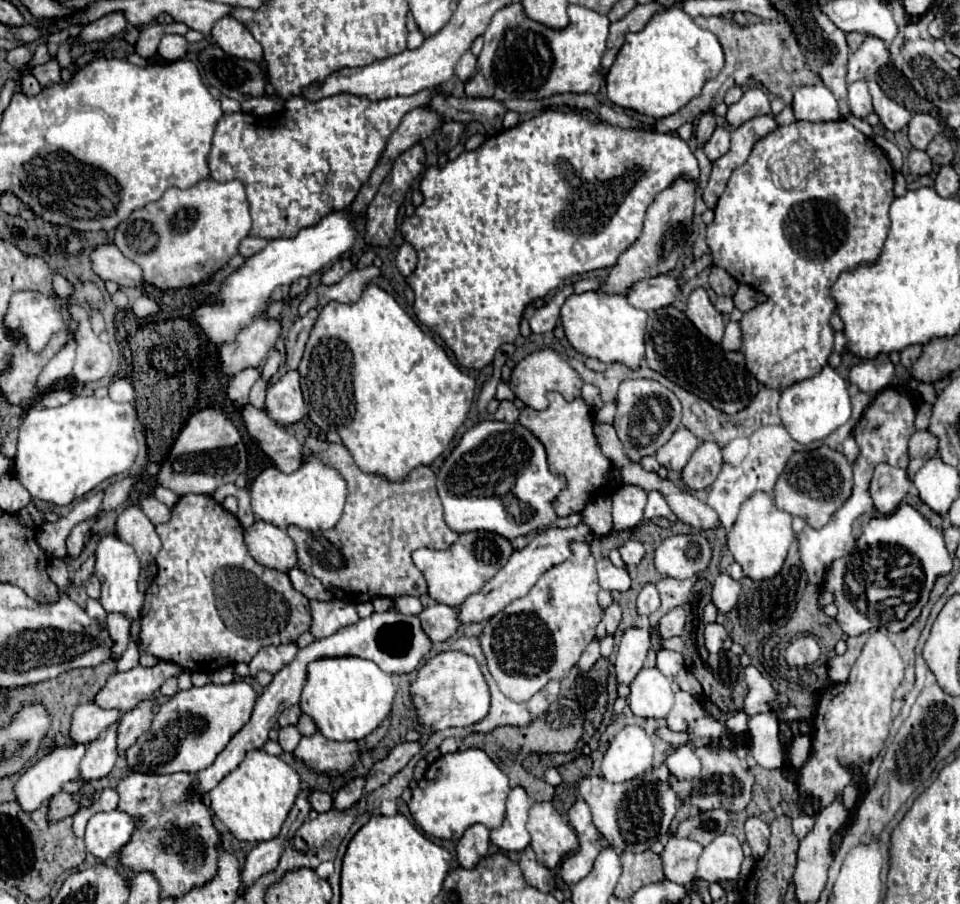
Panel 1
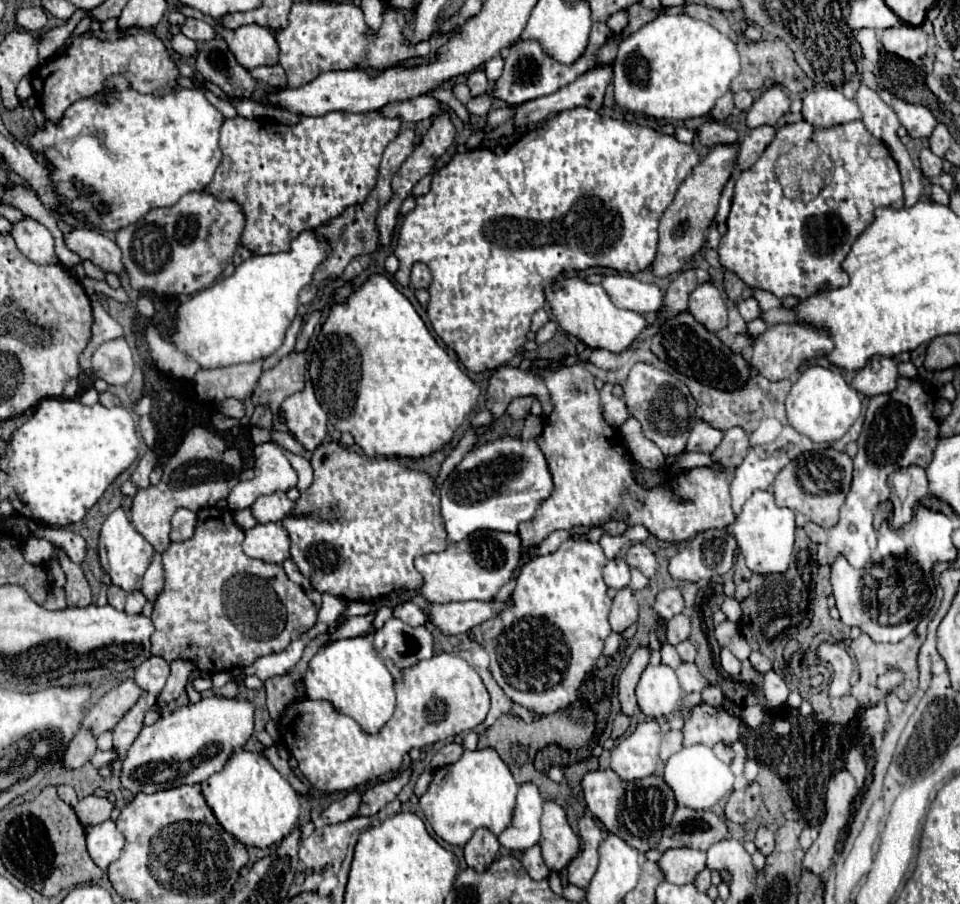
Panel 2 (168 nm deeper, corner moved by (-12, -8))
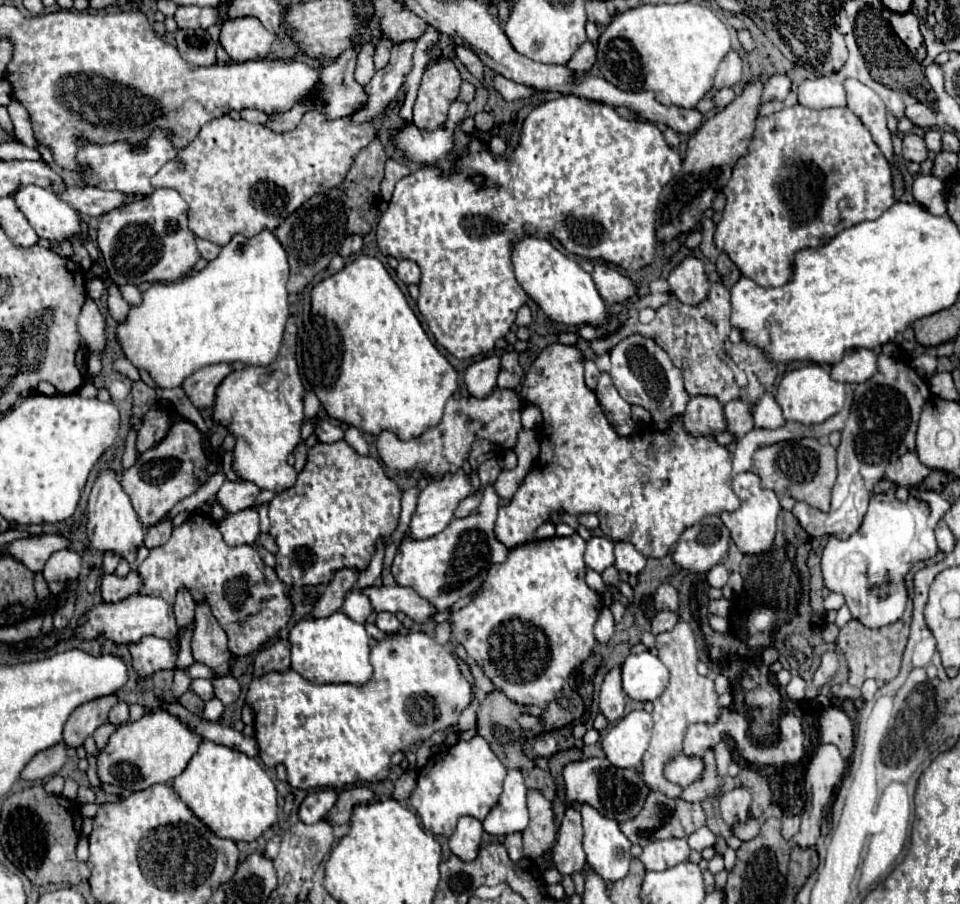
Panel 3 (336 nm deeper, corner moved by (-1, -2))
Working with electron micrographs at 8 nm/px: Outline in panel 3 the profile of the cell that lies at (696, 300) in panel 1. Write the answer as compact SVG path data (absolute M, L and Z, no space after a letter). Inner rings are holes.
M687 257L669 275L671 293L687 305L699 305L709 295L709 281L699 259Z

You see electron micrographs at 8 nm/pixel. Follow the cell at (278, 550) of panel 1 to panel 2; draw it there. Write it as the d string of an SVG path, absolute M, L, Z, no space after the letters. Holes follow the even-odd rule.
M258 523L244 531L242 549L248 557L280 565L290 557L290 539L280 523Z

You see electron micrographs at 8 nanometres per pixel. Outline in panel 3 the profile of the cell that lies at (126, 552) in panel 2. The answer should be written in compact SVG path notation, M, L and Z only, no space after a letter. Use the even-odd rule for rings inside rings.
M103 471L97 477L97 481L93 483L87 515L89 515L87 537L89 537L91 549L97 549L101 553L109 551L125 561L135 561L137 549L143 545L143 525L139 523L139 519L131 507L131 501L125 495L125 491L119 485L117 475L113 471Z

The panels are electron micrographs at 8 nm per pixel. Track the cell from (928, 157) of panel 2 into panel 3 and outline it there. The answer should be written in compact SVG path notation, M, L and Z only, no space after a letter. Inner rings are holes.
M905 135L903 137L903 159L913 163L923 163L927 159L927 147L919 135Z

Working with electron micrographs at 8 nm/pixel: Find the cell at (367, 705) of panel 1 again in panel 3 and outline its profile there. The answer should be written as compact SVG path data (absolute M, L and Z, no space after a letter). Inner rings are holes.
M341 611L325 619L301 619L289 633L291 641L291 669L307 681L321 683L351 683L365 685L373 677L373 665L369 661L369 637L361 623L351 621Z

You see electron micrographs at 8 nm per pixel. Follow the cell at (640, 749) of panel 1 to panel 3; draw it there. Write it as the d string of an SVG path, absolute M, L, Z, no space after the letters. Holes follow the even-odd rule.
M635 709L615 727L609 727L601 739L607 761L621 769L637 767L647 751L651 725L653 717L643 709Z

